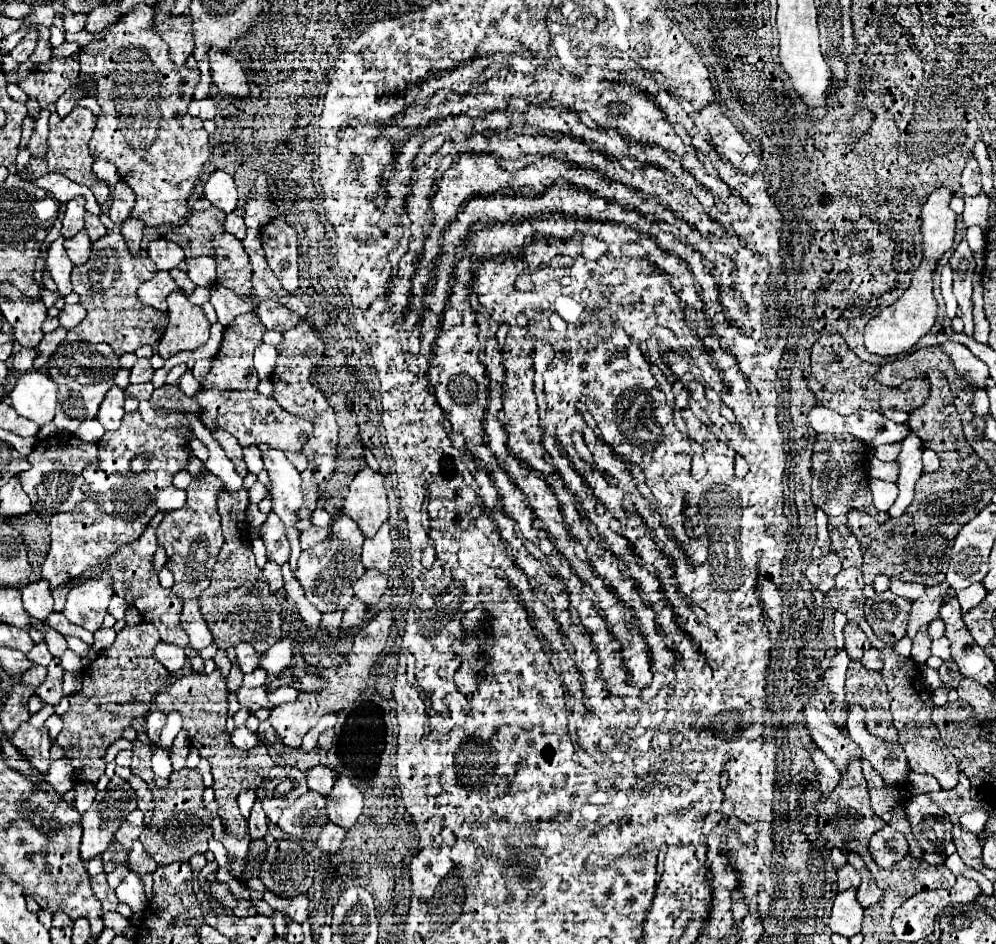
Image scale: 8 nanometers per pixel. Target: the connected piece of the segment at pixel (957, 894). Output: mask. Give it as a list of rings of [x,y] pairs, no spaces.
[[[958,876],[954,888],[950,890],[950,898],[952,904],[966,904],[966,902],[974,902],[974,898],[980,894],[980,888],[974,880],[966,878],[966,876]]]

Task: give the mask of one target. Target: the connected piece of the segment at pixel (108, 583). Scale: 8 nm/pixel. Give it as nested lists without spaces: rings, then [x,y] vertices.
[[[104,568],[100,576],[92,580],[84,580],[80,586],[74,586],[68,592],[68,600],[62,614],[72,624],[96,632],[102,626],[112,594],[114,594],[112,580],[108,580],[108,568]]]

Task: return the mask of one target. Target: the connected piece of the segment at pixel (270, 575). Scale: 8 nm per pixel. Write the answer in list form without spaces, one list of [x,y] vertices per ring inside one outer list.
[[[266,562],[264,578],[266,578],[272,592],[278,592],[282,588],[282,574],[280,574],[280,566],[276,562]]]

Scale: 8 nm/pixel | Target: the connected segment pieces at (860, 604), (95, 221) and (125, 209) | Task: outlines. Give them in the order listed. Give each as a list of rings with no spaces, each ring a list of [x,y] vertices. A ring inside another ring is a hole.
[[[848,568],[842,570],[836,576],[836,584],[832,588],[832,592],[824,594],[824,606],[832,612],[844,612],[848,622],[858,624],[868,636],[870,640],[876,640],[872,628],[868,626],[866,618],[864,618],[864,580],[862,580],[862,572],[858,568]]]
[[[86,212],[86,218],[84,220],[86,220],[86,232],[88,232],[88,236],[90,236],[92,242],[98,240],[98,238],[102,238],[108,232],[108,228],[100,222],[100,216]]]
[[[118,182],[114,192],[112,192],[112,206],[108,210],[110,220],[116,226],[122,226],[124,220],[130,218],[130,212],[134,208],[134,204],[136,204],[136,198],[134,198],[132,188],[128,188],[128,184],[124,184],[124,182]]]

